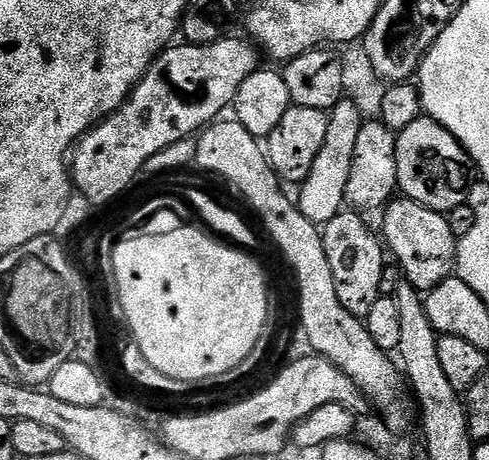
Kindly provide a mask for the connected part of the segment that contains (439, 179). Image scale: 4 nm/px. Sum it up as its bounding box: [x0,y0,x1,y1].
[395,115,473,215]

